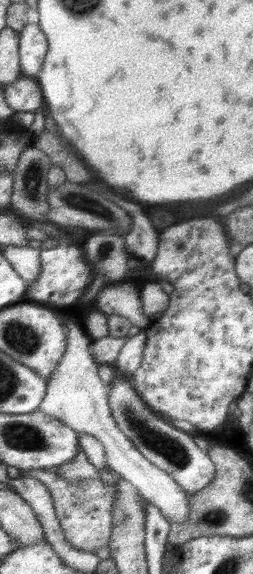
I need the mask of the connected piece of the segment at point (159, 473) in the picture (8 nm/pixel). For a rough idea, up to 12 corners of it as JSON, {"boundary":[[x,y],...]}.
{"boundary":[[63,309],[67,348],[38,410],[95,436],[107,465],[187,522],[189,499],[119,431],[93,340]]}

